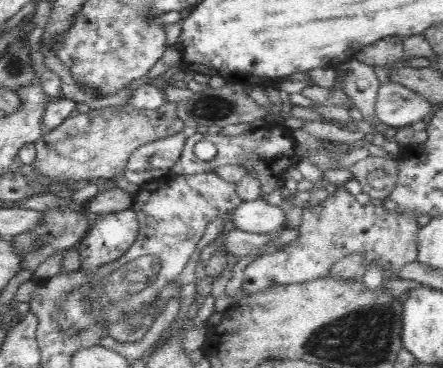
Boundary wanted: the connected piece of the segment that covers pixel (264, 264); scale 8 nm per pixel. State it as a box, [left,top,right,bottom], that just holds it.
[242,184,420,294]

